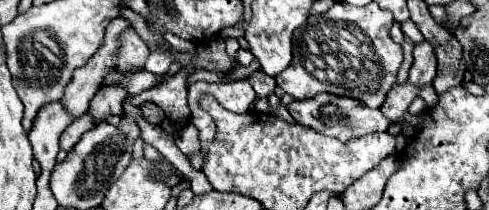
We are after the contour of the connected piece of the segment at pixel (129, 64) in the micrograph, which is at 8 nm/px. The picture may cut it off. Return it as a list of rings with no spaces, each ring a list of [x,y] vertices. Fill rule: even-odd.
[[[130,26],[120,34],[120,46],[118,46],[118,72],[132,72],[144,66],[146,56],[150,54],[146,42],[138,36],[138,32]]]

